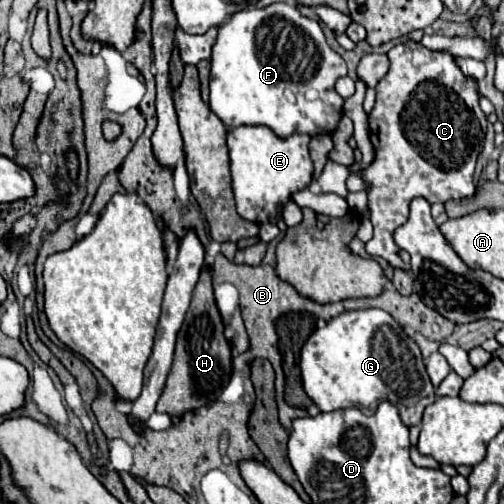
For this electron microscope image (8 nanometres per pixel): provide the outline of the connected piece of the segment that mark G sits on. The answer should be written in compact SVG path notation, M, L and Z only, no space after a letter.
M379 308L365 310L347 310L335 318L331 318L325 328L317 328L301 346L301 382L307 396L319 406L321 412L331 412L349 406L373 408L375 404L389 400L401 410L403 422L407 426L419 424L423 410L435 400L433 384L427 376L423 356L419 346L403 332L403 328L393 320L391 314Z

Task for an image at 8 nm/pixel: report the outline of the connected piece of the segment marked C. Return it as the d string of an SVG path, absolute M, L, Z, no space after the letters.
M403 42L393 46L389 52L389 72L385 78L379 80L375 92L375 108L369 114L369 130L371 130L371 144L375 148L373 162L361 170L363 182L367 182L367 196L369 196L369 216L373 222L373 238L365 244L371 256L385 258L395 270L409 270L401 256L399 246L395 246L393 230L407 220L409 202L415 196L423 196L429 204L447 202L447 200L461 200L475 192L473 172L477 154L483 148L487 116L479 108L479 94L475 88L475 80L461 74L453 56L447 52L431 52L419 42Z

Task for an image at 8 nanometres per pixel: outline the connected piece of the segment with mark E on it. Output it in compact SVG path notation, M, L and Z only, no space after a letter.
M237 126L227 130L227 148L231 160L233 192L237 212L255 224L277 222L281 208L295 190L303 190L311 182L313 164L309 158L309 134L291 134L279 138L267 126Z

